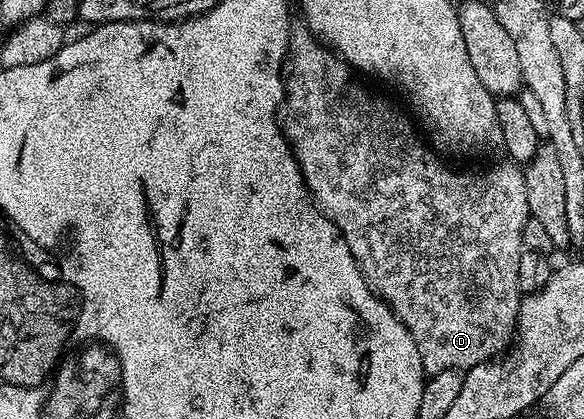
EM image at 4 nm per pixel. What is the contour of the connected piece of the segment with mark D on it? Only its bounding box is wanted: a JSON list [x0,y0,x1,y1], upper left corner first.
[282,35,530,374]

